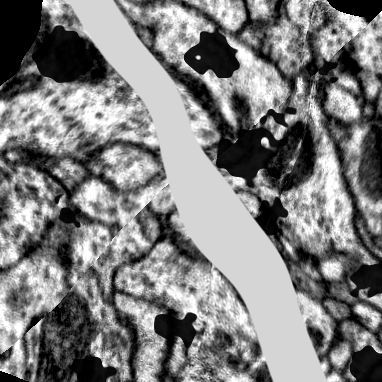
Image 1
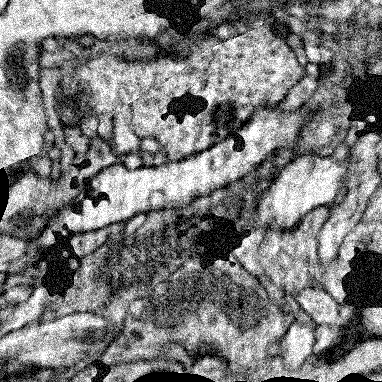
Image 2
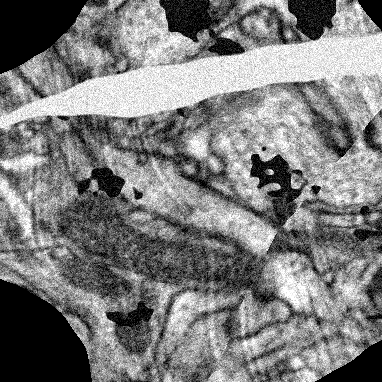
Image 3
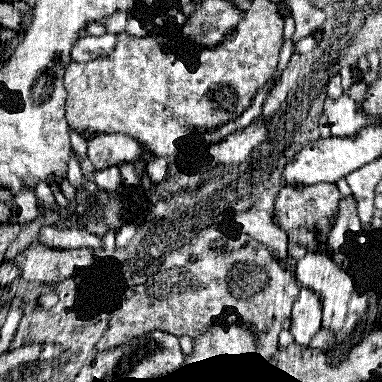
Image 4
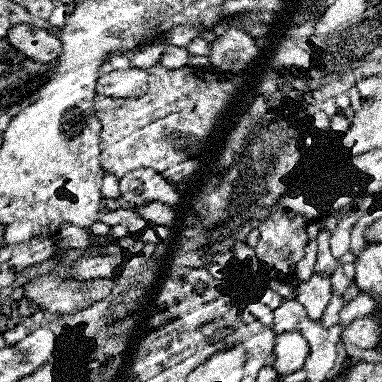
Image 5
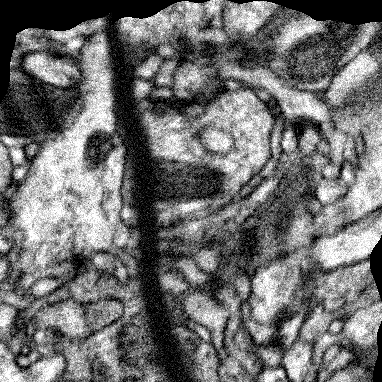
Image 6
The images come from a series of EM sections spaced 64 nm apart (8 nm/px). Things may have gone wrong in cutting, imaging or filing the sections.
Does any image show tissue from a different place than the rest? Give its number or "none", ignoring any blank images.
1

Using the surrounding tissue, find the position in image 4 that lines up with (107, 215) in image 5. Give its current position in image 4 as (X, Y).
(80, 186)

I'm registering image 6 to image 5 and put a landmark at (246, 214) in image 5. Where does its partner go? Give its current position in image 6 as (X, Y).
(244, 262)

